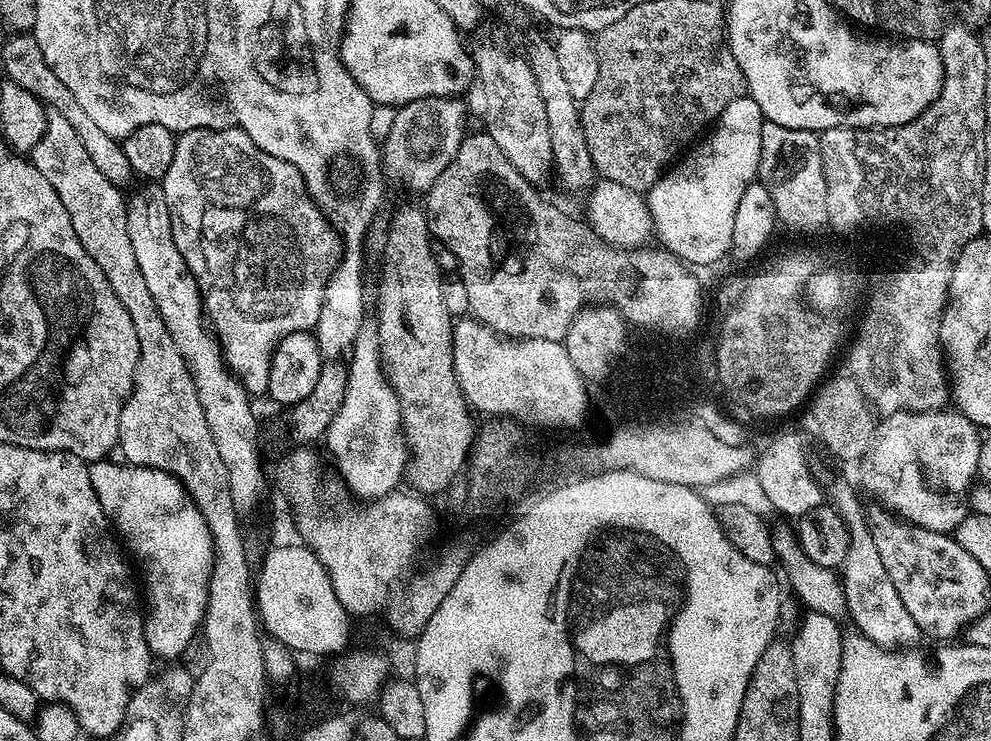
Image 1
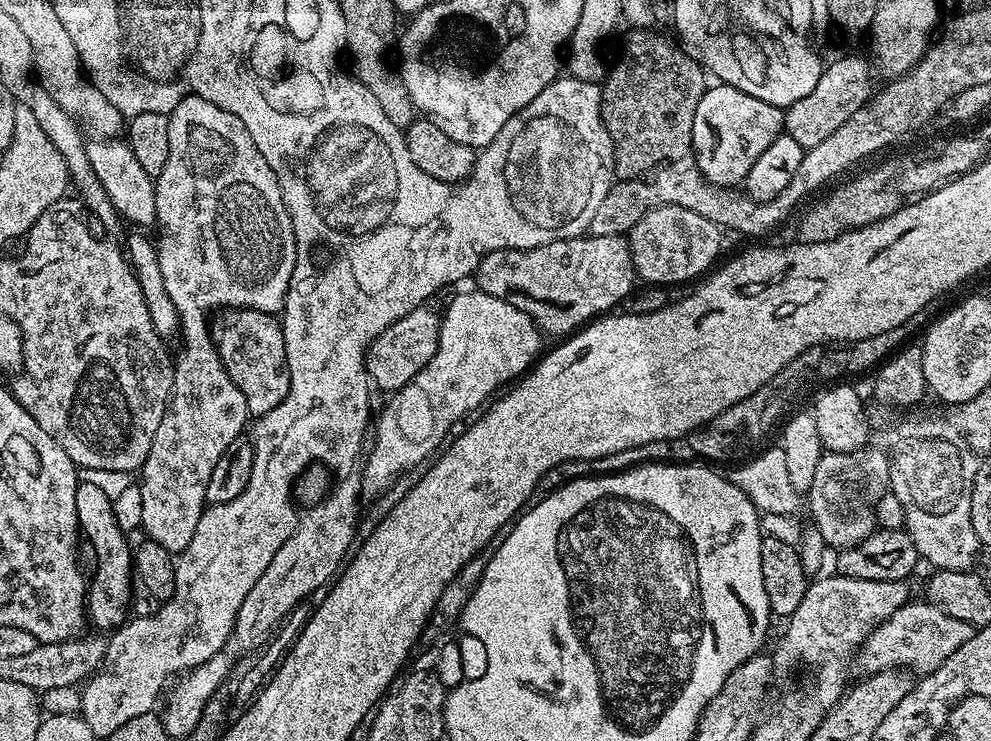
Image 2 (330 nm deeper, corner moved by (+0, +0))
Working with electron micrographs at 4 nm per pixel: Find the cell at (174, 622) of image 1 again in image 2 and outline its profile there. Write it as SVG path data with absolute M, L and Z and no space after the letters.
M77 483L74 506L78 510L78 522L86 544L92 547L96 559L96 573L91 573L86 588L86 616L96 628L115 630L129 619L128 603L132 600L132 580L134 584L134 548L124 537L120 524L116 521L113 501L98 490L97 486Z

